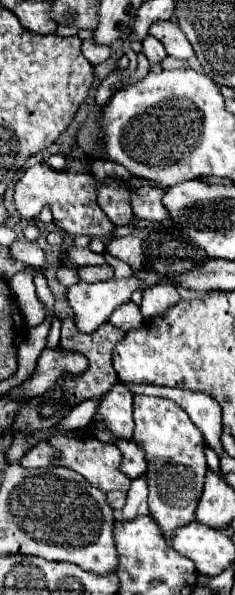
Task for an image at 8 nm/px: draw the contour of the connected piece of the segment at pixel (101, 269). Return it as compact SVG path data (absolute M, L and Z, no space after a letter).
M84 265L78 269L78 273L80 273L80 281L86 283L96 283L114 277L114 269L110 265Z

